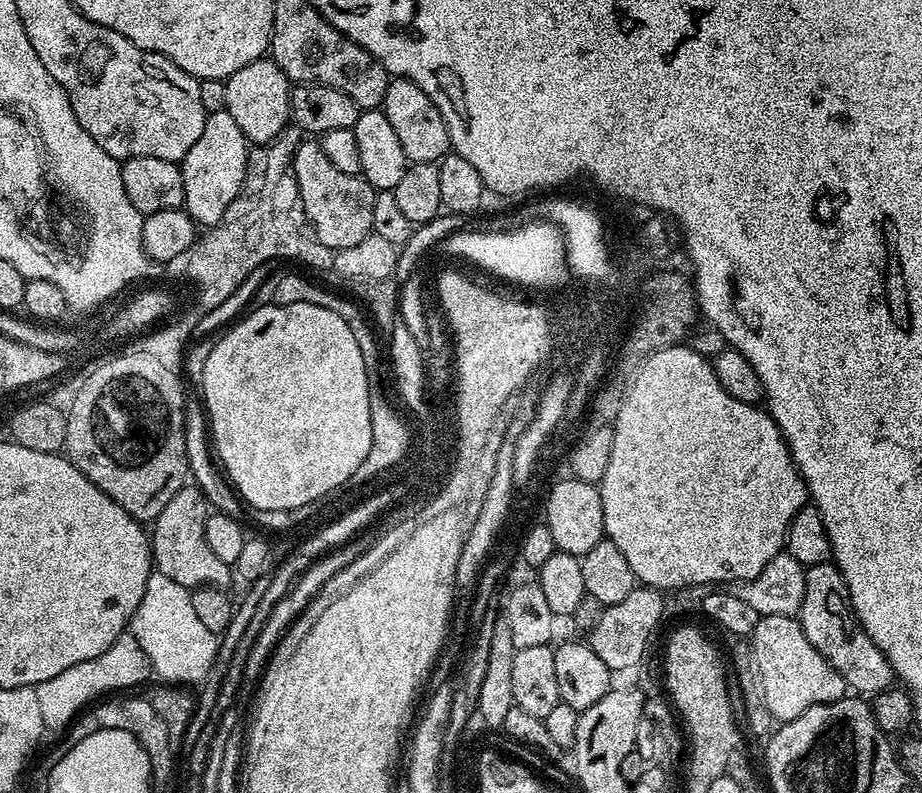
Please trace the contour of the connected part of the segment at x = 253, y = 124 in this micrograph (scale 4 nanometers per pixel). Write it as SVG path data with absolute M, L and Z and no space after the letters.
M261 58L242 66L224 81L226 86L226 111L242 130L249 145L269 144L283 128L288 127L292 114L290 98L292 88L288 76L270 58Z

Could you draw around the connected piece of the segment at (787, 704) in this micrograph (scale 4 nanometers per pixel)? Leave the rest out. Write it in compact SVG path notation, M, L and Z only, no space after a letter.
M761 616L750 643L764 701L777 722L798 718L812 706L840 700L849 691L842 674L838 674L838 670L834 670L834 666L830 666L814 646L810 646L796 616Z

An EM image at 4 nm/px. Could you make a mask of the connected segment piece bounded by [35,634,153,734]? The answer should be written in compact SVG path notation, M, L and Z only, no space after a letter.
M131 634L118 637L114 646L98 654L98 658L86 658L86 662L66 666L62 674L54 674L54 678L46 678L46 682L35 685L45 729L49 733L63 733L93 702L109 694L120 694L125 690L135 689L132 688L135 684L146 683L148 676L152 675L152 663L150 658L146 658L146 650L138 646L138 642Z

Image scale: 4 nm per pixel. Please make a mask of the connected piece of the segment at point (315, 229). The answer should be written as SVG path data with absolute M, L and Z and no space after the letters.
M312 138L301 140L298 150L292 153L292 172L296 175L304 213L308 215L312 233L318 242L327 248L339 250L362 242L362 238L372 233L377 189L363 175L355 176L338 170L331 164L330 158L326 158L322 146Z

